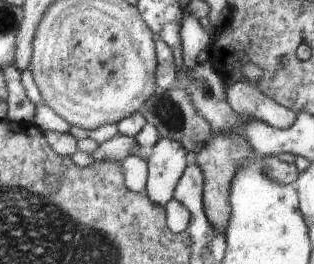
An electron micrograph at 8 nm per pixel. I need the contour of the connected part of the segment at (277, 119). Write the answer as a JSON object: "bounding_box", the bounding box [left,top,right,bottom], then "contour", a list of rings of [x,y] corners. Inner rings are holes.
{"bounding_box":[225,82,297,130],"contour":[[[234,82],[225,92],[226,102],[236,114],[248,114],[280,130],[288,130],[296,124],[297,114],[280,106],[272,98],[246,82]]]}

